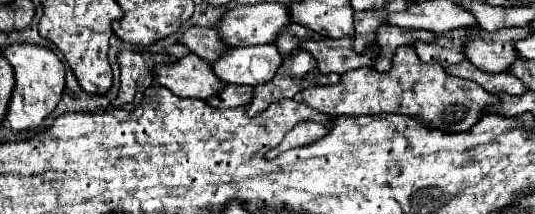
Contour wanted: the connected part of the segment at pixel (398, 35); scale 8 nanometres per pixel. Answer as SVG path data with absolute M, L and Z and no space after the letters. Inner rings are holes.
M381 25L377 29L377 45L379 45L379 59L375 61L375 71L389 71L391 69L391 55L401 45L411 45L413 41L433 41L435 33L427 33L421 29L405 29L393 25Z

